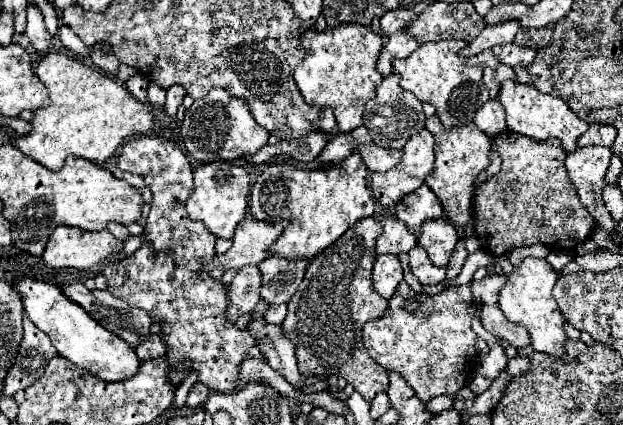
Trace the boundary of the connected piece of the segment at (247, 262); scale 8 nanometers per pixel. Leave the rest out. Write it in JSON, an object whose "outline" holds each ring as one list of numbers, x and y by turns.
{"outline":[[243,218,233,236,233,244,225,254,219,254,213,258,207,270,219,268,219,270,239,270,241,266,257,266,265,258,269,258,269,248,273,240,281,234,281,228,285,228,283,222,277,224,261,224,259,220]]}

